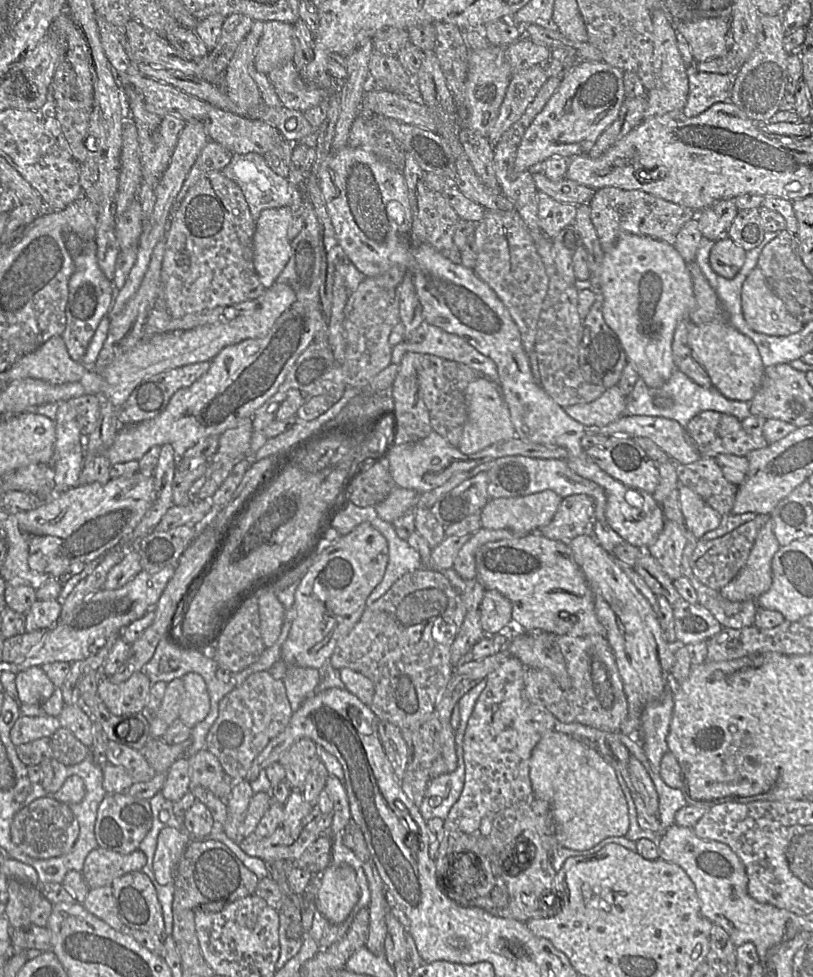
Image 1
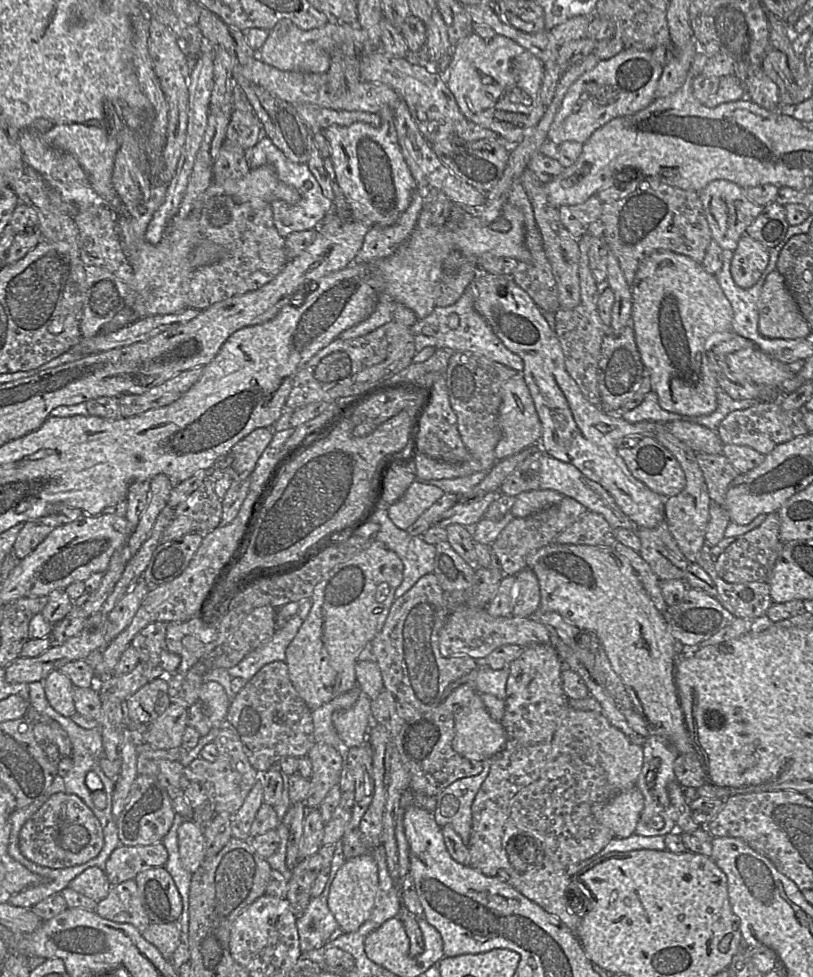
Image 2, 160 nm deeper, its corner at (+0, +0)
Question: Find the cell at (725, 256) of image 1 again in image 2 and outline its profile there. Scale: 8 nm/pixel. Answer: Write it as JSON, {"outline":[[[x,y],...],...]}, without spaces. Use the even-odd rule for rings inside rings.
{"outline":[[[743,235],[733,251],[730,266],[731,276],[743,289],[753,287],[762,276],[769,262],[769,249],[760,242]]]}

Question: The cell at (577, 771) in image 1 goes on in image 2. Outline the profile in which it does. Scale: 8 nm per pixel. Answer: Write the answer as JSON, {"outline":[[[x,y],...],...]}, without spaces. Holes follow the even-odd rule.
{"outline":[[[632,787],[604,803],[592,806],[592,814],[598,823],[609,828],[616,839],[635,834],[644,798],[637,787]]]}

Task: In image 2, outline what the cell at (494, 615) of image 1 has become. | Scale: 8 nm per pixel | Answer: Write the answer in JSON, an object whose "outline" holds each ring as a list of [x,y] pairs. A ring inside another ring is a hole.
{"outline":[[[527,568],[515,574],[514,577],[519,584],[519,594],[511,616],[534,616],[540,605],[539,582],[535,573]]]}

